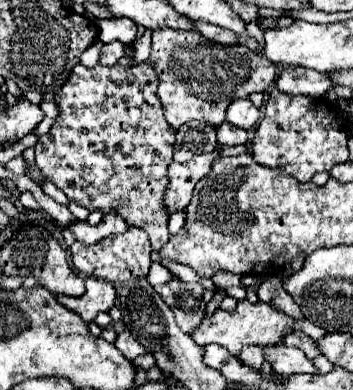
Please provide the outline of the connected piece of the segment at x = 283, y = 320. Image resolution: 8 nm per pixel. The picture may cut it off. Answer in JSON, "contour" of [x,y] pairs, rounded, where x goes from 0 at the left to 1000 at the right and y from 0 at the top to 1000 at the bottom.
{"contour":[[[703,769],[680,774],[674,790],[663,800],[635,800],[635,795],[612,795],[601,810],[578,810],[572,815],[572,831],[561,841],[550,841],[544,851],[544,867],[561,887],[584,887],[584,882],[623,882],[635,887],[657,913],[674,913],[674,903],[691,892],[691,887],[714,887],[714,882],[782,882],[805,856],[827,851],[827,846],[856,846],[867,851],[884,872],[907,872],[924,846],[912,836],[895,836],[884,831],[878,821],[850,821],[850,826],[833,826],[827,815],[816,815],[810,805],[776,795],[771,785],[748,779],[748,774],[725,774],[725,779],[708,779]]]}

